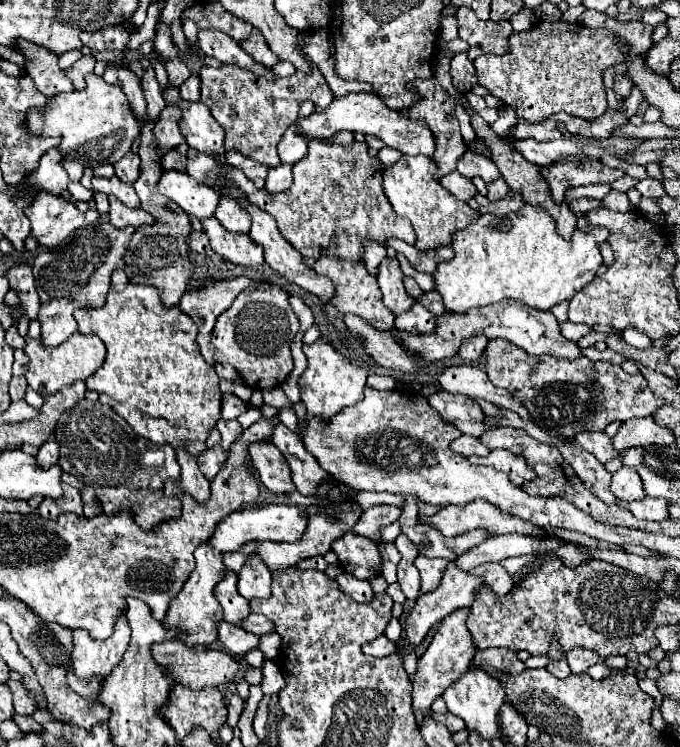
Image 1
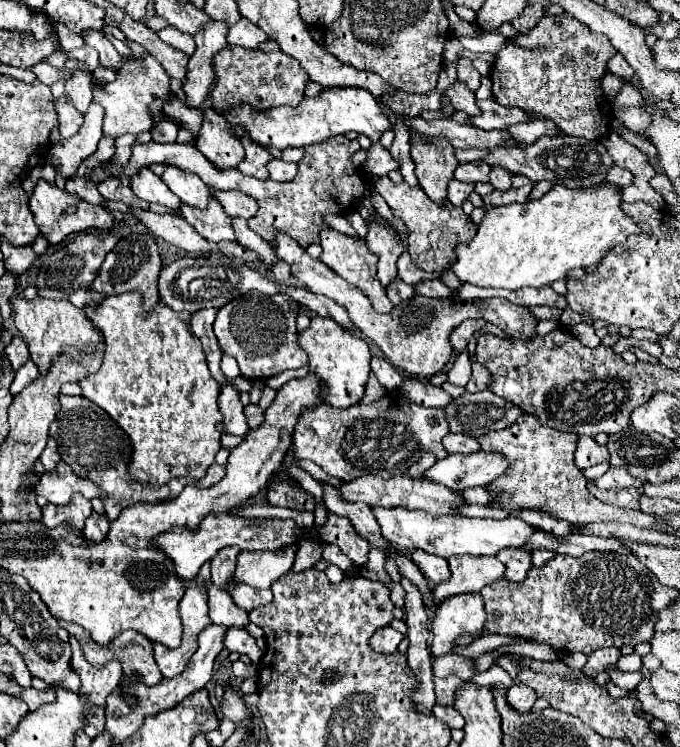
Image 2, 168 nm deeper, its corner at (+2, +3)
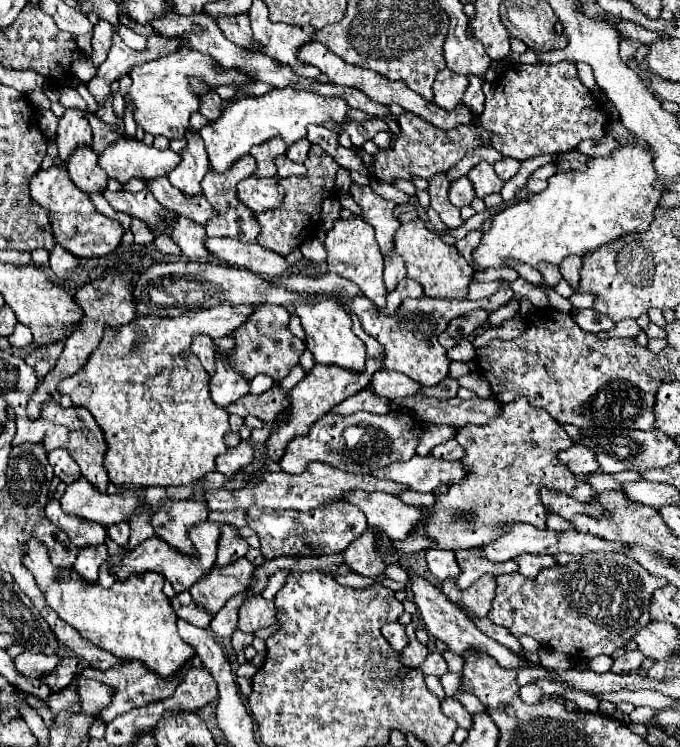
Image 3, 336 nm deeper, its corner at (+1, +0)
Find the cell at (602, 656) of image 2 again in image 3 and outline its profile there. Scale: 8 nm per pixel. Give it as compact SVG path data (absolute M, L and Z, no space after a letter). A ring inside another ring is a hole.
M627 651L625 655L617 657L611 665L611 671L613 673L629 673L633 669L637 669L641 663L643 663L645 655L641 651Z

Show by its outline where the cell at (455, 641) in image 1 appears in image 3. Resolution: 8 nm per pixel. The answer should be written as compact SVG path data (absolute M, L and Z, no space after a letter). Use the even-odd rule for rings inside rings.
M483 575L467 589L457 589L455 579L447 579L441 583L441 591L461 611L469 609L477 617L487 617L487 613L491 609L493 595L495 595L495 577Z

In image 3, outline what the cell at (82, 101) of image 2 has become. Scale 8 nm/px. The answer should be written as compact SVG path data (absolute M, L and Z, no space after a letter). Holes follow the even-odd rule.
M69 107L65 109L65 115L59 119L59 127L57 127L59 157L67 161L69 151L73 151L73 147L77 147L79 143L91 145L91 127L89 121L85 119L85 111Z

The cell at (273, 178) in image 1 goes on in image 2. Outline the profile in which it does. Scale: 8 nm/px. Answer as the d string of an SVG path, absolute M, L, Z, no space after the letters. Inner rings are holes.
M272 158L268 162L268 170L270 170L270 178L272 180L278 180L278 182L284 182L284 180L292 180L298 172L298 166L292 164L292 162L284 162L280 158Z

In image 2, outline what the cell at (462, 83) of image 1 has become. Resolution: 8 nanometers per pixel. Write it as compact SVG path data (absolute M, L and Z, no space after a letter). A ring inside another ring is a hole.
M460 58L460 60L458 60L458 80L462 80L472 92L478 90L480 78L482 78L482 76L478 74L478 70L472 66L470 60L466 60L466 58Z

